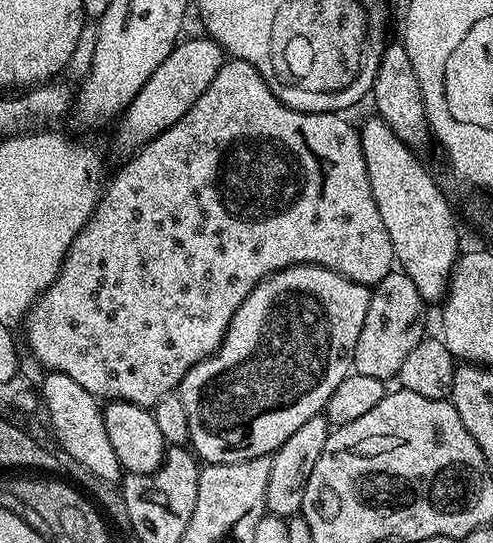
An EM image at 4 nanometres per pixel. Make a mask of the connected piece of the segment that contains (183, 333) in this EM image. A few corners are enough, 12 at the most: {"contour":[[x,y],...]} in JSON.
{"contour":[[224,61],[27,311],[153,408],[290,266],[395,245],[342,113]]}

